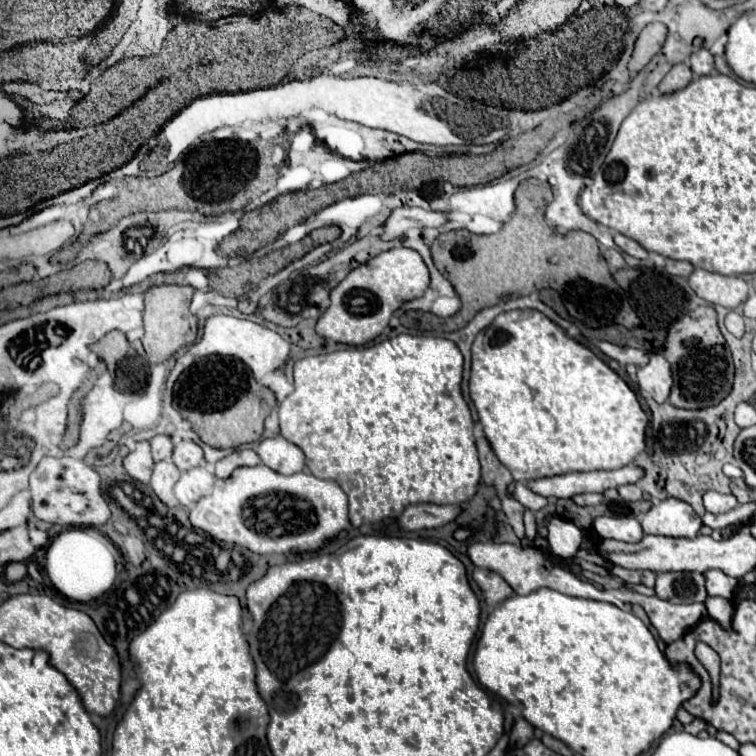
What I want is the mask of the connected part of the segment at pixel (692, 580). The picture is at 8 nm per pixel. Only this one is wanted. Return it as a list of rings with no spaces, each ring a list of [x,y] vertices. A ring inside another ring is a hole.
[[[663,572],[657,576],[655,592],[673,604],[693,604],[707,598],[705,576],[697,572]]]

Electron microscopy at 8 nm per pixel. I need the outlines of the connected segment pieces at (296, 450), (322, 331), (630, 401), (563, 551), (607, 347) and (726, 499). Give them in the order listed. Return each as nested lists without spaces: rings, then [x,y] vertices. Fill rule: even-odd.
[[[283,436],[267,438],[255,448],[261,462],[279,474],[295,474],[305,468],[305,454],[299,446],[291,444]]]
[[[399,246],[387,252],[381,252],[367,264],[357,266],[349,272],[329,294],[331,306],[317,320],[317,334],[323,338],[331,338],[339,344],[361,346],[375,340],[387,326],[389,318],[395,310],[401,308],[403,302],[423,296],[429,288],[429,270],[419,256],[419,252]]]
[[[513,310],[513,312],[503,312],[499,314],[489,328],[477,334],[473,348],[471,348],[473,360],[471,360],[471,380],[469,380],[469,396],[477,408],[479,420],[483,424],[485,438],[489,440],[495,456],[503,466],[509,468],[513,474],[513,480],[535,480],[535,478],[545,478],[545,476],[555,476],[555,474],[567,474],[567,472],[587,472],[587,470],[613,470],[627,466],[635,460],[637,454],[643,452],[645,448],[645,428],[647,428],[647,414],[641,410],[639,400],[635,392],[607,366],[603,364],[589,348],[583,344],[575,342],[569,338],[555,322],[551,322],[547,316],[543,316],[537,310]]]
[[[553,518],[549,522],[549,548],[555,556],[563,560],[571,560],[577,556],[577,550],[581,548],[583,542],[583,532],[571,522],[563,518]]]
[[[597,342],[599,350],[603,354],[607,354],[609,358],[617,360],[619,364],[635,364],[635,366],[645,366],[649,362],[649,356],[647,352],[643,350],[637,350],[637,348],[629,348],[629,346],[615,346],[615,344],[609,344],[609,342]]]
[[[709,490],[703,496],[703,506],[711,514],[723,514],[723,512],[729,512],[731,508],[735,508],[737,500],[733,494],[719,494],[719,492]]]

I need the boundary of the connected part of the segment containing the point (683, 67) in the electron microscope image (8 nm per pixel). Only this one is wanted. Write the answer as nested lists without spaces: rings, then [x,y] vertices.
[[[685,62],[675,64],[675,66],[667,72],[667,76],[661,80],[661,84],[659,84],[659,92],[661,92],[661,94],[677,92],[677,90],[685,88],[691,80],[693,80],[693,72],[691,72],[691,68],[689,68]]]

